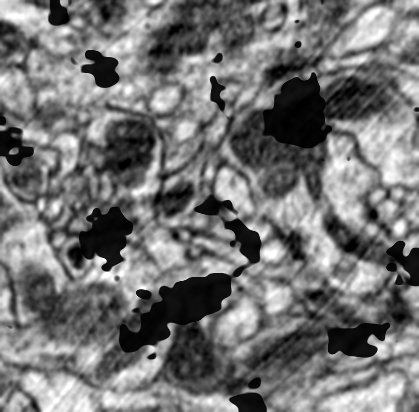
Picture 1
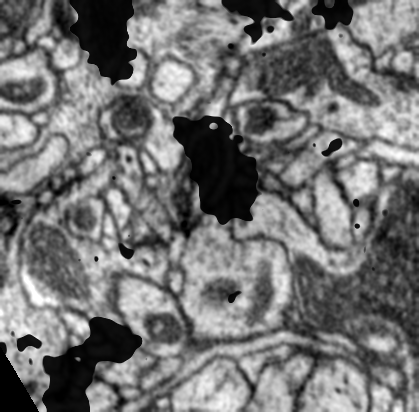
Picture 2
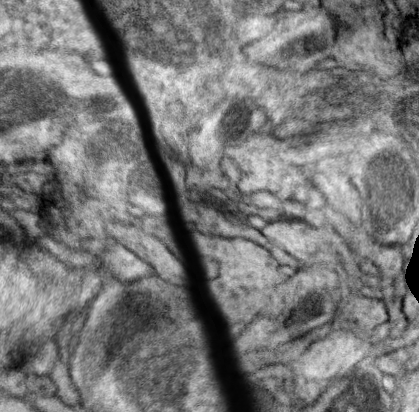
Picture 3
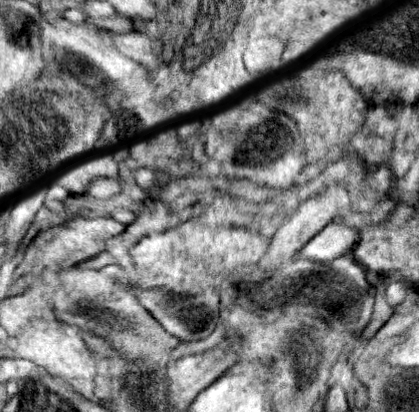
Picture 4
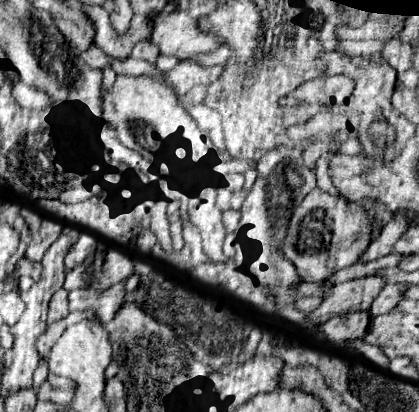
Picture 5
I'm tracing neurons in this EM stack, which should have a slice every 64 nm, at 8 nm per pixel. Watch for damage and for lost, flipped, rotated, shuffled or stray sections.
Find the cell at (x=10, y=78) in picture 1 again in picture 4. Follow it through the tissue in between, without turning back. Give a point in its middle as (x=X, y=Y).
(x=8, y=29)

